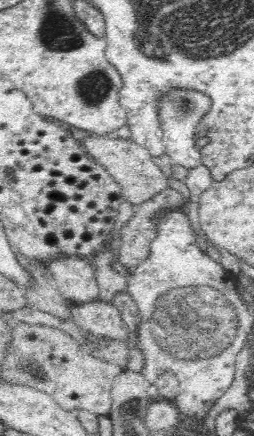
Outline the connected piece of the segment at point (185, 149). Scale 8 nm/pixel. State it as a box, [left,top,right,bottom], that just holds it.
[159,89,210,170]

